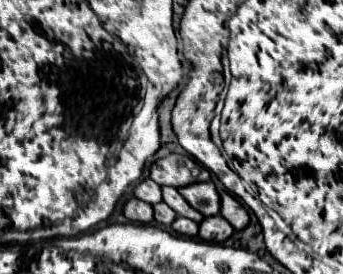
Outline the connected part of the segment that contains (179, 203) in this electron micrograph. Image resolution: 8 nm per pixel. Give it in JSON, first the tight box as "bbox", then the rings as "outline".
{"bbox":[161,186,201,222],"outline":[[[161,186],[161,192],[163,192],[163,202],[173,208],[179,216],[185,216],[185,218],[191,218],[193,222],[201,222],[201,214],[197,210],[193,210],[183,198],[181,194],[173,188],[173,186]]]}

